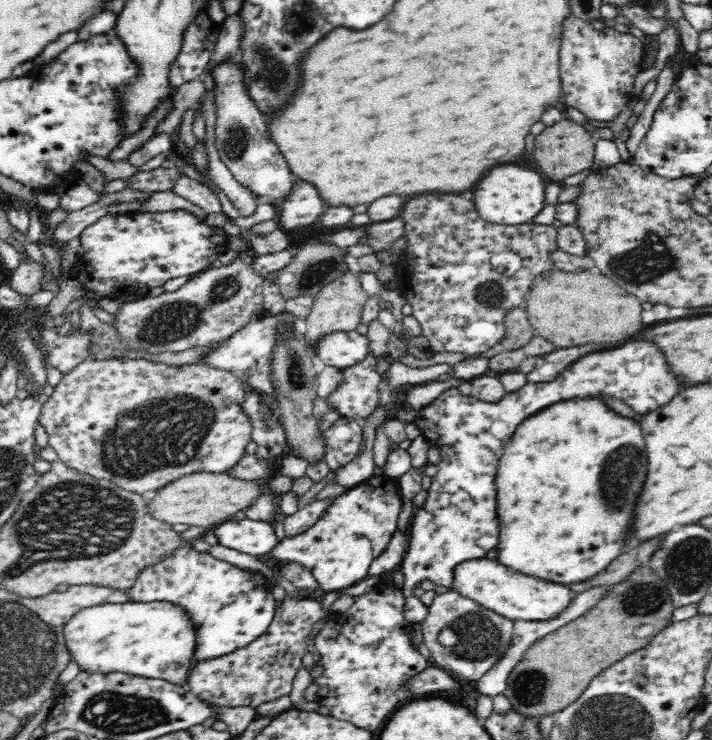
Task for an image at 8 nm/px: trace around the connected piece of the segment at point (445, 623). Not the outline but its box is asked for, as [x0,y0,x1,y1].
[420,590,513,681]

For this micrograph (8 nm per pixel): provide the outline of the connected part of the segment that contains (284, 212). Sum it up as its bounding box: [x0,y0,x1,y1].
[276,182,326,233]

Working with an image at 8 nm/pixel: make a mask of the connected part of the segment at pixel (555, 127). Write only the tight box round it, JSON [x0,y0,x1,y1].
[532,118,596,180]

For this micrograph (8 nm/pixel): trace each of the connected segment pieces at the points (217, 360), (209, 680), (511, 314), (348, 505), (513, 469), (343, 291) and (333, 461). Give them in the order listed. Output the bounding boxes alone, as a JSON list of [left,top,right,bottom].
[[199,312,295,401],[186,595,328,709],[480,307,532,358],[256,473,401,592],[496,398,647,585],[305,269,369,349],[323,417,363,471]]

